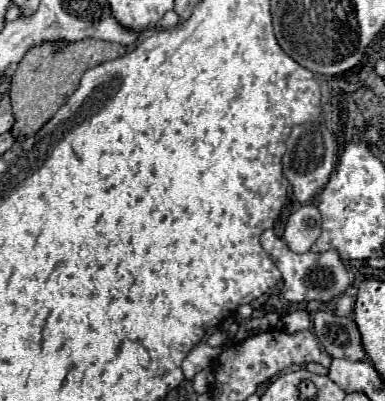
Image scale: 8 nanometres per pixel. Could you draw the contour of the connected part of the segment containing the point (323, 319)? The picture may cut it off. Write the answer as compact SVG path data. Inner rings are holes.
M329 310L317 312L313 316L313 330L327 354L331 354L333 358L347 358L351 362L367 360L353 316L341 318Z

